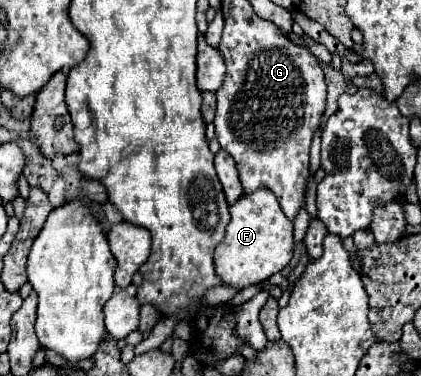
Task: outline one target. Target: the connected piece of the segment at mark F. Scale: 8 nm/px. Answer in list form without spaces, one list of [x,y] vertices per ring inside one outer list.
[[[258,189],[258,193],[242,195],[230,207],[230,223],[226,225],[226,235],[214,251],[216,275],[224,285],[244,289],[248,285],[258,285],[280,273],[292,259],[292,221],[282,213],[278,199],[270,189]]]

